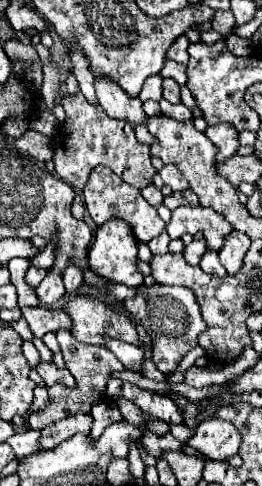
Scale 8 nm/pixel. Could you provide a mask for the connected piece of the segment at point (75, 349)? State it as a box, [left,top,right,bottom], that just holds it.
[28,330,124,430]

